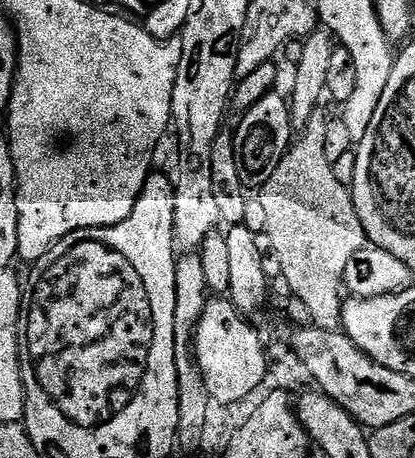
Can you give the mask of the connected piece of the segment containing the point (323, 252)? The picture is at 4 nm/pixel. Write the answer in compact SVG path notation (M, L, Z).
M316 112L308 120L304 133L289 147L280 164L280 171L263 188L258 197L267 213L266 238L276 251L276 260L280 263L280 272L288 283L289 293L302 298L310 310L312 324L324 331L341 331L344 300L341 294L345 291L343 274L346 264L358 250L366 246L364 227L356 213L352 194L347 183L336 177L337 169L326 160L326 130L329 117Z

